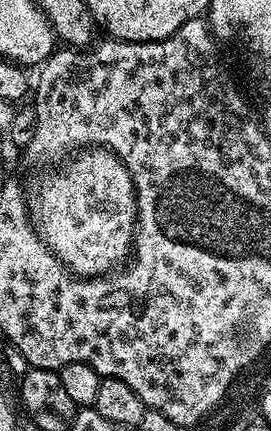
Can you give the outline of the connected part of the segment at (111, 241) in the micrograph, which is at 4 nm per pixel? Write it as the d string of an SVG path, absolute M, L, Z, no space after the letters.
M88 147L72 155L59 169L60 172L45 177L29 196L31 222L39 231L39 239L44 240L53 255L76 276L106 276L118 269L133 252L135 218L139 211L129 170L115 153L102 147Z

